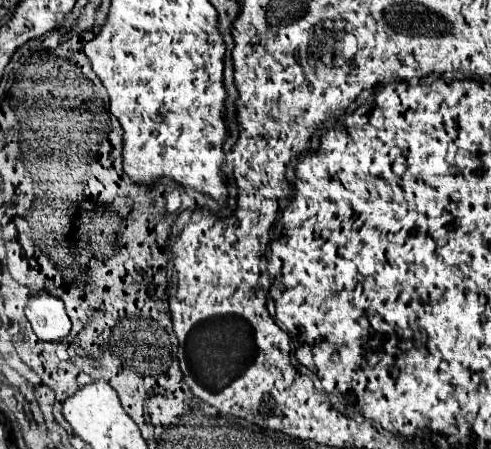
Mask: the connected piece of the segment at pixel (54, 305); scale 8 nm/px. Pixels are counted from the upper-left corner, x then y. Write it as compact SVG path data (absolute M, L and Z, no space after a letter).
M48 292L34 294L28 300L24 314L40 340L62 340L70 334L70 318L62 300Z

